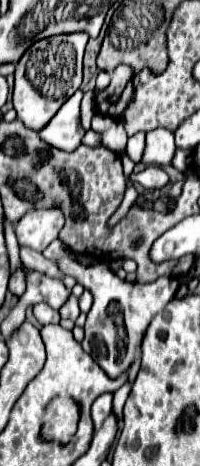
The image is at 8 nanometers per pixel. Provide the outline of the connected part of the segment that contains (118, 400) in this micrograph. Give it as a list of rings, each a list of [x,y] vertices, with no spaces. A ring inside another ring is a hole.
[[[123,384],[117,392],[115,392],[115,396],[113,396],[113,412],[115,412],[115,416],[119,416],[119,426],[123,424],[121,420],[123,420],[123,404],[125,404],[125,398],[127,398],[127,394],[129,394],[129,390],[131,390],[131,384]]]

